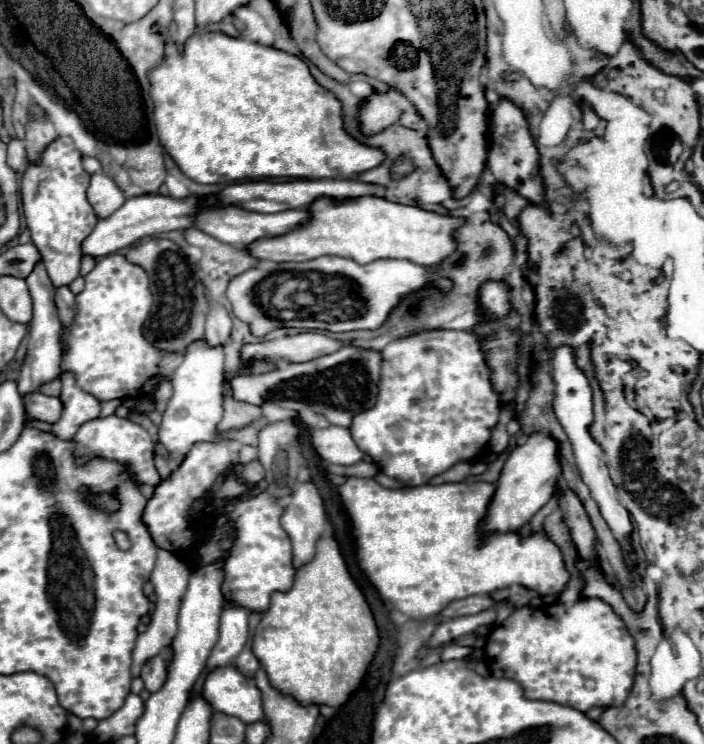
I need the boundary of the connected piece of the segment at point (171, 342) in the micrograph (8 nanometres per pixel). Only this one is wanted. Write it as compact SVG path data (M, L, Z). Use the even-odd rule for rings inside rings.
M159 237L141 239L137 245L125 249L125 257L135 265L141 265L151 279L151 293L155 303L143 329L145 337L165 351L183 353L185 345L189 345L189 341L197 341L197 337L203 337L205 331L207 297L197 277L197 269L189 263L179 245Z

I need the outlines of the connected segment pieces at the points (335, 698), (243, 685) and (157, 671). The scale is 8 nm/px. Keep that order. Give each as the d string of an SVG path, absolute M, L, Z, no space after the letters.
M321 537L317 541L315 557L297 569L295 585L285 593L273 593L269 611L263 613L263 619L257 625L253 639L253 653L261 661L261 667L267 671L269 681L285 693L293 693L297 701L317 701L317 705L343 705L347 697L359 687L361 679L367 673L371 659L375 657L379 645L377 625L373 613L351 579L345 559L339 551L335 537Z
M233 665L211 671L203 683L203 693L213 709L225 715L239 717L245 723L265 721L261 691Z
M159 655L149 659L141 669L141 679L145 681L147 691L151 691L151 693L159 691L167 679L167 661Z

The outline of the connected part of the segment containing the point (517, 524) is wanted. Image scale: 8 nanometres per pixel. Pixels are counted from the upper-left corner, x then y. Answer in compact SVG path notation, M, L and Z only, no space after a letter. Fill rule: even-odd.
M531 433L525 445L515 447L515 451L505 461L505 467L497 483L497 491L489 505L489 513L481 523L485 531L521 529L551 499L551 495L557 491L561 481L559 449L561 449L561 443L557 439L541 433Z

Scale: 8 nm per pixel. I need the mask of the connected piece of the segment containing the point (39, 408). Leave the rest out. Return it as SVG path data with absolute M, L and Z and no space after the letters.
M27 393L23 395L23 403L25 403L27 415L33 419L53 423L57 421L57 417L61 417L59 397L47 397L43 393Z

